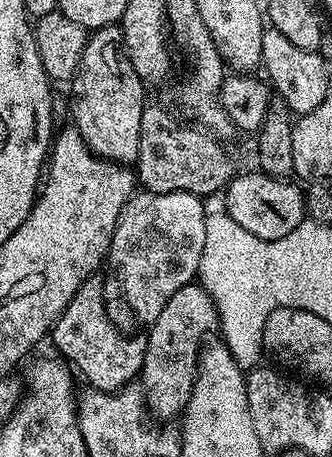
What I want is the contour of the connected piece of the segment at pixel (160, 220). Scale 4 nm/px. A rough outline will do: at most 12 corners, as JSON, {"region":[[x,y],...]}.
{"region":[[142,191],[111,238],[113,267],[145,326],[194,283],[202,197]]}

